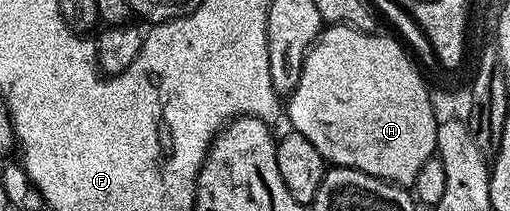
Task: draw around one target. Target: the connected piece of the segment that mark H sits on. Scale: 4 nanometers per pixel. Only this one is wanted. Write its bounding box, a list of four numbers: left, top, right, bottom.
[287,25,438,185]

